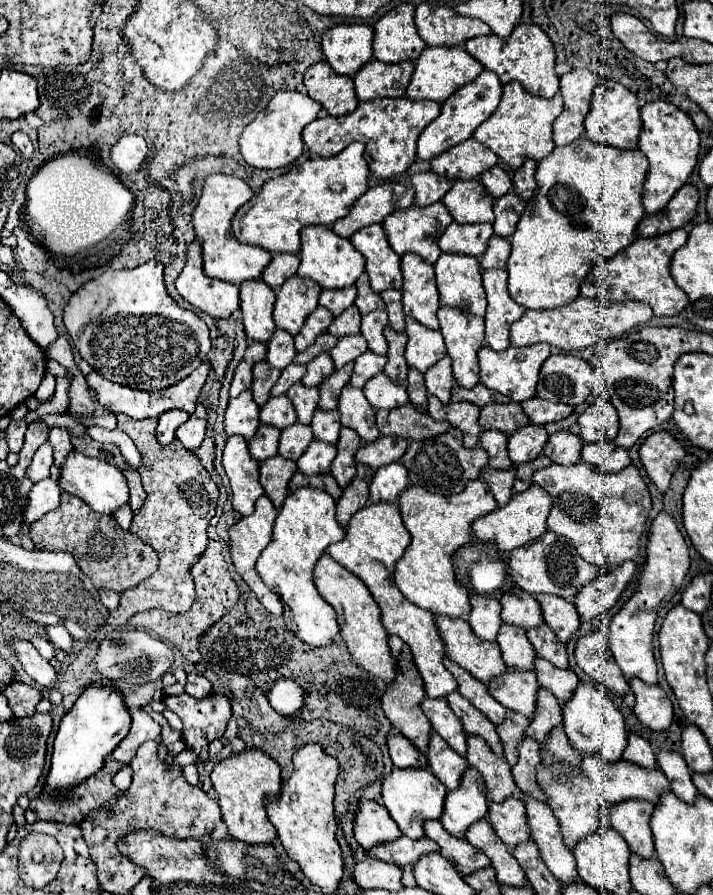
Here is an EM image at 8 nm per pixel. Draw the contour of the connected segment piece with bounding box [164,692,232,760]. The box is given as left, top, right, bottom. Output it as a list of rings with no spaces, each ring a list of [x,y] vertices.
[[[184,692],[180,696],[166,696],[164,704],[168,710],[180,716],[186,746],[192,748],[200,760],[206,760],[208,744],[224,736],[226,724],[232,718],[230,698],[226,694],[212,692],[202,700],[194,700],[194,696]]]

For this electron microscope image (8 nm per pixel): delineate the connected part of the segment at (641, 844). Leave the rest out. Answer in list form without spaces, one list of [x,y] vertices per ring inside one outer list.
[[[630,800],[609,806],[610,824],[626,840],[632,854],[638,854],[642,858],[652,858],[656,854],[650,832],[652,812],[654,806],[648,804],[646,800]]]

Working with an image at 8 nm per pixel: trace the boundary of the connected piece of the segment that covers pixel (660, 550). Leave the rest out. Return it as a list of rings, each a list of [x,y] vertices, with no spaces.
[[[660,512],[650,528],[648,536],[648,548],[646,548],[646,566],[640,576],[638,592],[624,604],[624,608],[612,618],[610,630],[610,646],[616,658],[616,664],[624,672],[626,678],[640,678],[646,684],[658,684],[656,674],[656,660],[652,652],[652,634],[658,618],[658,608],[664,600],[672,600],[672,596],[682,588],[682,582],[690,570],[690,556],[688,556],[688,544],[680,530],[676,528],[674,520]]]

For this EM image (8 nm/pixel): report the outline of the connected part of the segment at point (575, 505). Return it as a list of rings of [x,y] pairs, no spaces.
[[[552,464],[534,472],[534,482],[552,496],[548,528],[574,542],[578,554],[602,572],[638,558],[638,542],[650,514],[650,494],[634,466],[608,474],[592,464]]]

